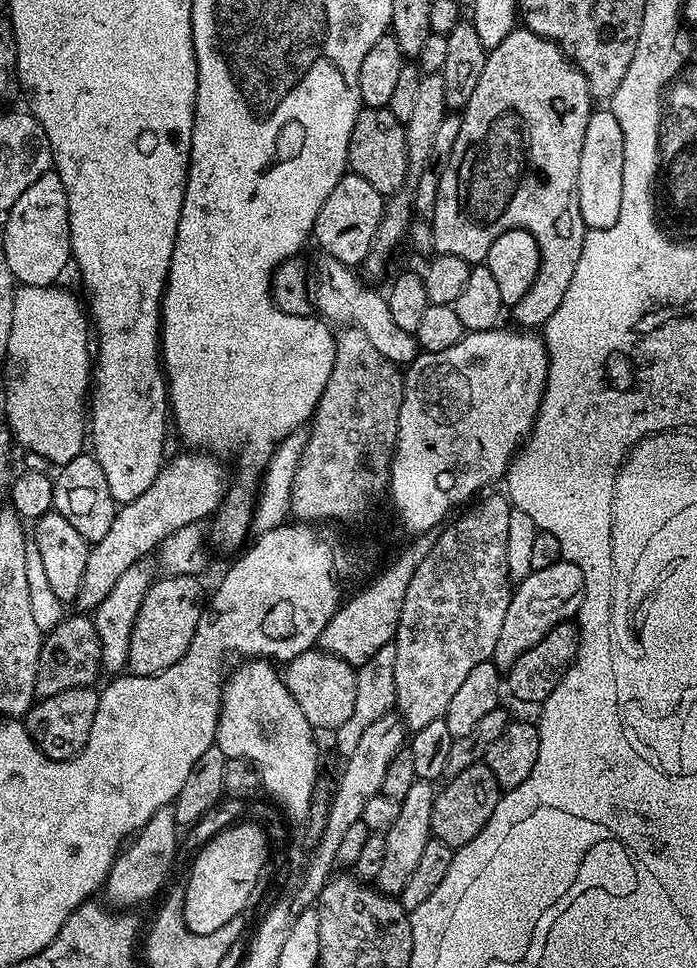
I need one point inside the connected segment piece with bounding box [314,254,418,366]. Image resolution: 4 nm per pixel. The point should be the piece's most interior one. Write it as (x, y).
(339, 295)

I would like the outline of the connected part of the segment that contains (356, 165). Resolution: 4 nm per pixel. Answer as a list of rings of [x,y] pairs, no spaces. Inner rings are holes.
[[[361,107],[354,130],[350,130],[347,167],[355,175],[366,178],[366,182],[370,182],[370,186],[385,198],[396,195],[405,187],[404,180],[409,179],[404,125],[405,121],[394,118],[388,107]]]

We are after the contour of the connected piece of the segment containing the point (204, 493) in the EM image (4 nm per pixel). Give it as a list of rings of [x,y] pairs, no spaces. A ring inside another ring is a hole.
[[[184,450],[169,459],[150,486],[134,502],[121,504],[116,509],[110,530],[96,544],[91,545],[86,558],[86,571],[82,574],[80,593],[74,604],[80,610],[94,610],[110,594],[114,582],[130,570],[130,566],[141,563],[159,549],[164,539],[170,537],[182,526],[199,524],[211,517],[224,502],[224,494],[230,487],[228,472],[219,464],[215,455],[203,450]]]

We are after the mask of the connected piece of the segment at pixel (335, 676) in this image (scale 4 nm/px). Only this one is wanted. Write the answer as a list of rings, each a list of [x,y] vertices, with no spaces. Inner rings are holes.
[[[313,650],[298,654],[298,658],[287,661],[285,668],[288,669],[283,669],[282,672],[284,684],[290,690],[294,702],[302,706],[302,714],[306,714],[306,722],[310,722],[313,729],[335,730],[338,726],[342,726],[342,722],[346,722],[346,718],[350,718],[350,713],[354,710],[354,694],[356,693],[356,668],[353,665],[347,664],[344,660],[338,660],[335,656]]]

